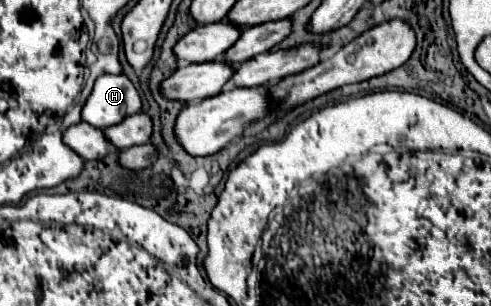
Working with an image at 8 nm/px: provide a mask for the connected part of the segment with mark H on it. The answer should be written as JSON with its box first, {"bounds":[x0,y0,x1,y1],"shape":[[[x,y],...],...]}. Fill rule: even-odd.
{"bounds":[82,74,140,128],"shape":[[[104,74],[96,80],[94,90],[82,108],[82,120],[96,128],[108,128],[120,124],[126,116],[140,112],[140,108],[140,92],[128,76]]]}

